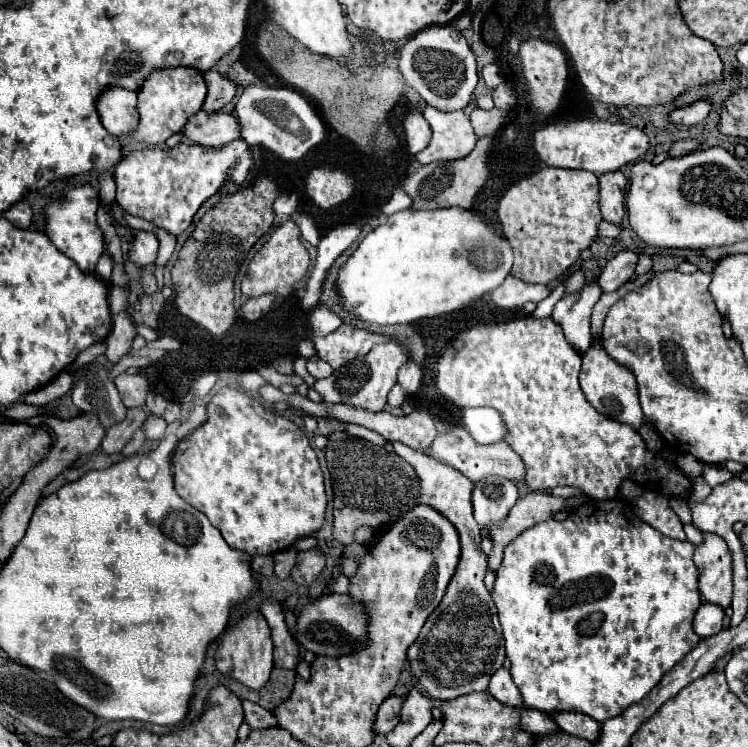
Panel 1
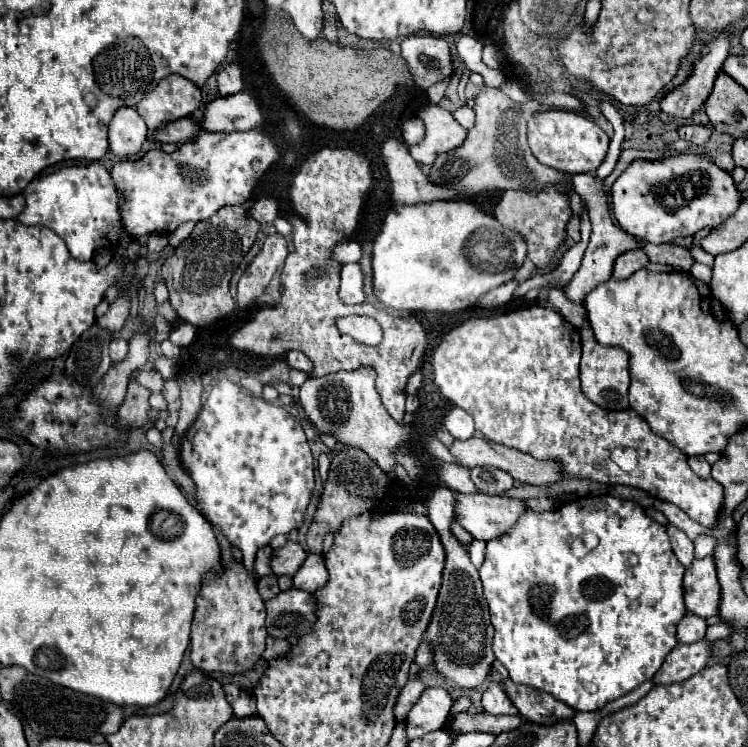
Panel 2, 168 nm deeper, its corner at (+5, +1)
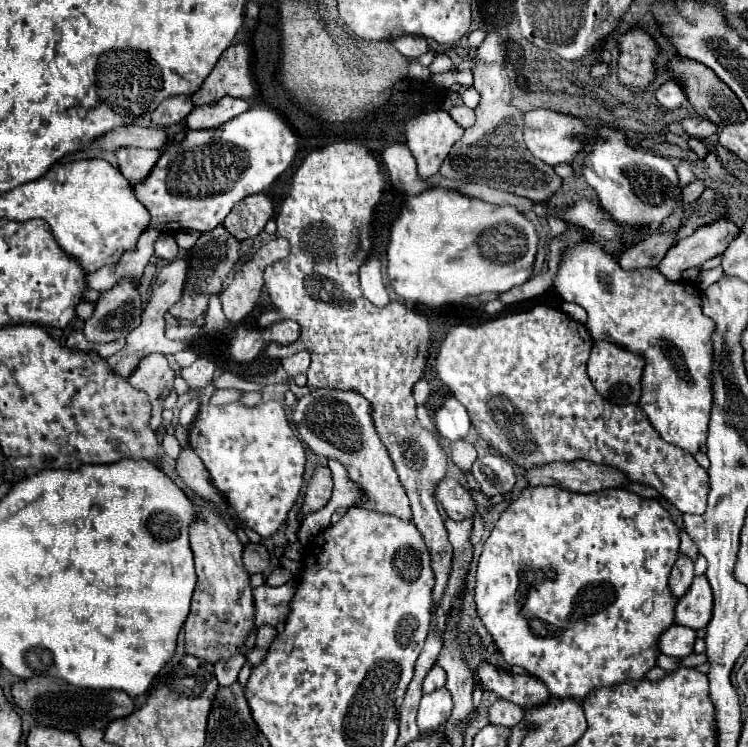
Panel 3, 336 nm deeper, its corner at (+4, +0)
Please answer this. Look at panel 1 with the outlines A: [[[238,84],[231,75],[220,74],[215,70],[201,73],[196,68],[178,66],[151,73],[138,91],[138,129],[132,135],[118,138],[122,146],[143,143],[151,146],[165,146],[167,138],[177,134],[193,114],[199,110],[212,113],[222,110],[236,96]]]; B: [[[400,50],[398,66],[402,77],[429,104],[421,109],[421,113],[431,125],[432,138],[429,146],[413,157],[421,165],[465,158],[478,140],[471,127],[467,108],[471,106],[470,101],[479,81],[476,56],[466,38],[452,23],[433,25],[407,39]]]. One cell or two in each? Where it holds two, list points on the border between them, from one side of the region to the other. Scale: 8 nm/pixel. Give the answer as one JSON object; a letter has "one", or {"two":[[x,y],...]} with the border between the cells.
{"A":{"two":[[202,73],[201,75],[207,90],[202,103],[202,109]]},"B":{"two":[[427,105],[444,110],[462,108],[466,110]]}}

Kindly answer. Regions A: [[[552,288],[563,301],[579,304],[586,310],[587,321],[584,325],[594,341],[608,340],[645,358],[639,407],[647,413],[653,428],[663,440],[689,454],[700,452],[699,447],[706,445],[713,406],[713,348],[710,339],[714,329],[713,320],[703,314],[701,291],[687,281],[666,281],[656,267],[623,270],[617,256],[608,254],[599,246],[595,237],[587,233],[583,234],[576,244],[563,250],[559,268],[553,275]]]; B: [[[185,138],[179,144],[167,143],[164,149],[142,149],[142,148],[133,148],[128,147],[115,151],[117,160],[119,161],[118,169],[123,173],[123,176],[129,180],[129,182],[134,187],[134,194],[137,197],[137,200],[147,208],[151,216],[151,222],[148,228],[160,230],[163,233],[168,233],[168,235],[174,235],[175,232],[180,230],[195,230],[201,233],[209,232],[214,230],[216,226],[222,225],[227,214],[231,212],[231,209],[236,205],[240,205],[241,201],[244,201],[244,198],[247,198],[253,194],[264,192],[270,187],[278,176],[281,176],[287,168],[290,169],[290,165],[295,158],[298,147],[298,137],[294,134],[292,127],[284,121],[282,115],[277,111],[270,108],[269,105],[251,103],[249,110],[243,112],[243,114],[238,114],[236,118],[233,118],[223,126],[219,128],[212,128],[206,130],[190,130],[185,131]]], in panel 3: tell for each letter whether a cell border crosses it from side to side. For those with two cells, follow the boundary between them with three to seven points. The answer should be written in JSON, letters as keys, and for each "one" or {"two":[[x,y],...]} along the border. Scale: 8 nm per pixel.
{"A":"one","B":{"two":[[161,150],[159,157],[145,179],[133,186]]}}

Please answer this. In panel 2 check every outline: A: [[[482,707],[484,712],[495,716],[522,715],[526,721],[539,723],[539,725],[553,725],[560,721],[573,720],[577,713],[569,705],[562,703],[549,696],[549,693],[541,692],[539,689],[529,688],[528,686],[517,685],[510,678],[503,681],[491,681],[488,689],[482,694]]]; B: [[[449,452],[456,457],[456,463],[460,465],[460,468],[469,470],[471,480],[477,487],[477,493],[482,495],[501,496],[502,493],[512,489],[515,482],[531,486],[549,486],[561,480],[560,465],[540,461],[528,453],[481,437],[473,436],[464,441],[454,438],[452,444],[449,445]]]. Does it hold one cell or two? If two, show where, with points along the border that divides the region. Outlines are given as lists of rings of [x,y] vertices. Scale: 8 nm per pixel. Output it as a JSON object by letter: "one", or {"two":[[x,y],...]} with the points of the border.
{"A":{"two":[[502,681],[507,696],[519,713]]},"B":{"two":[[469,470],[475,466],[491,465],[502,469],[515,481]]}}

